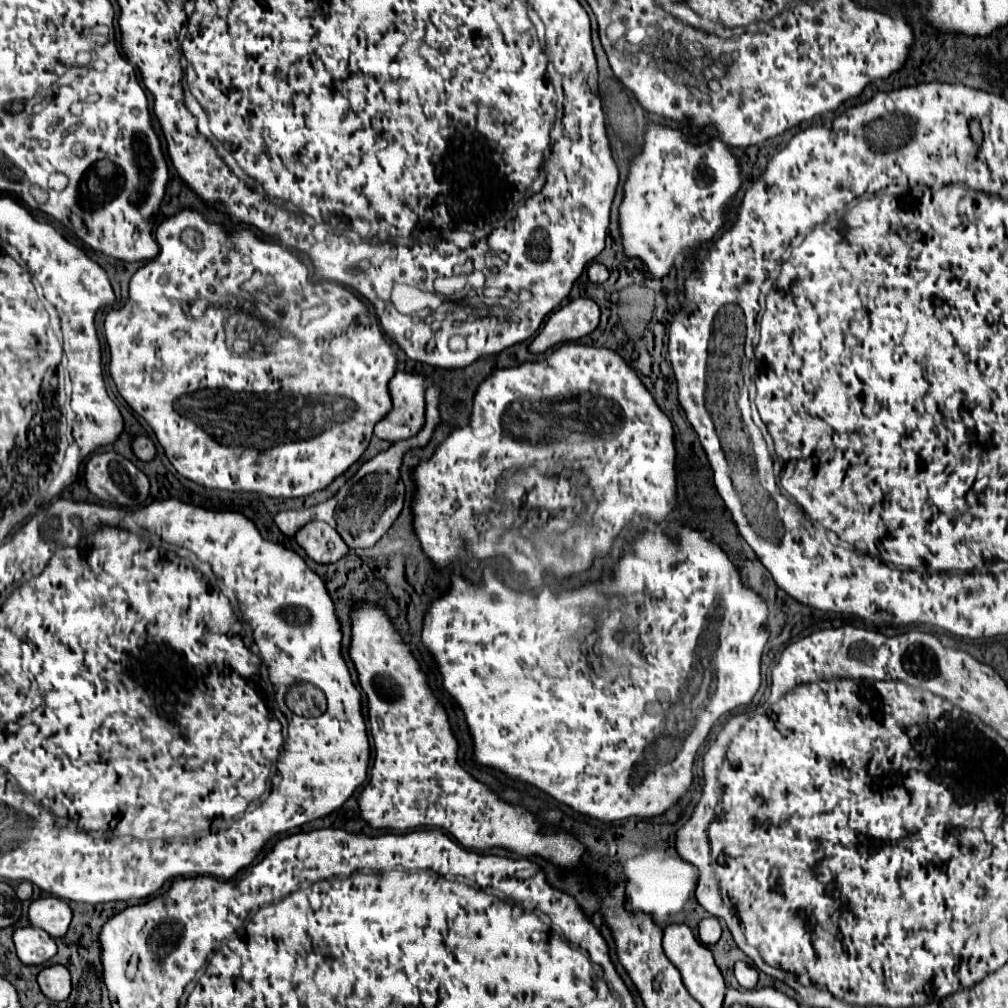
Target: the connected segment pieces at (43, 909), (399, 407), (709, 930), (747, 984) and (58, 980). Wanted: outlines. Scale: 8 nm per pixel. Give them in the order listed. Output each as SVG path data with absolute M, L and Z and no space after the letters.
M44 897L36 899L30 905L28 911L30 923L38 929L44 929L52 937L62 937L68 931L68 925L72 921L72 911L66 901L60 901L58 897Z
M396 373L388 383L392 411L376 423L376 437L396 443L416 435L424 425L424 377L414 373Z
M716 917L702 919L698 925L698 935L704 945L714 945L720 939L720 933L722 933L722 929L720 929L720 923Z
M744 961L736 963L734 977L736 977L736 981L740 983L742 989L754 989L756 983L758 983L758 971L752 965L744 963Z
M52 965L40 971L38 985L50 1001L66 1001L70 995L70 973L64 965Z

